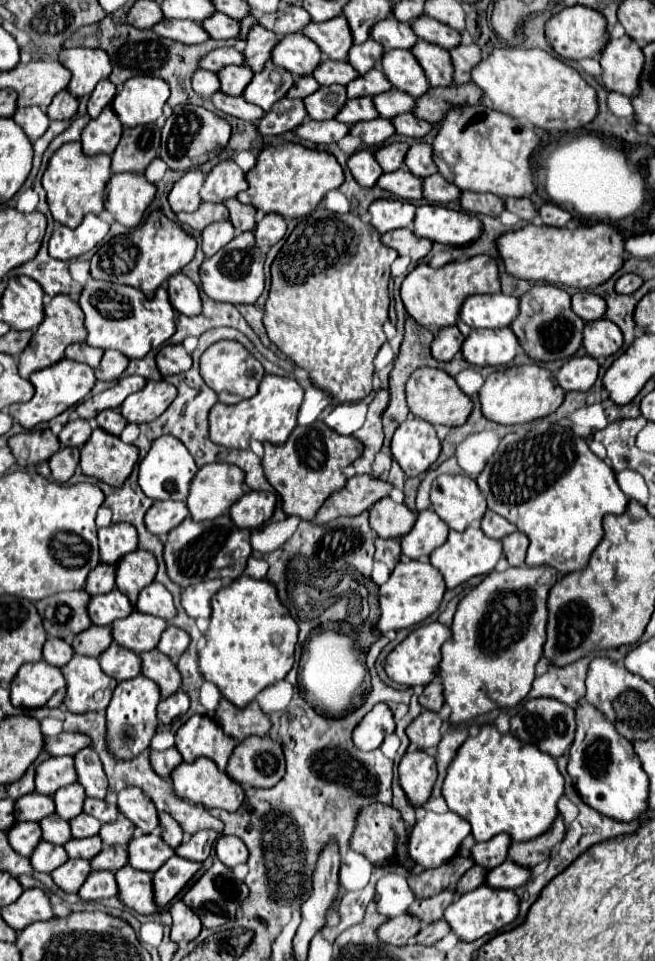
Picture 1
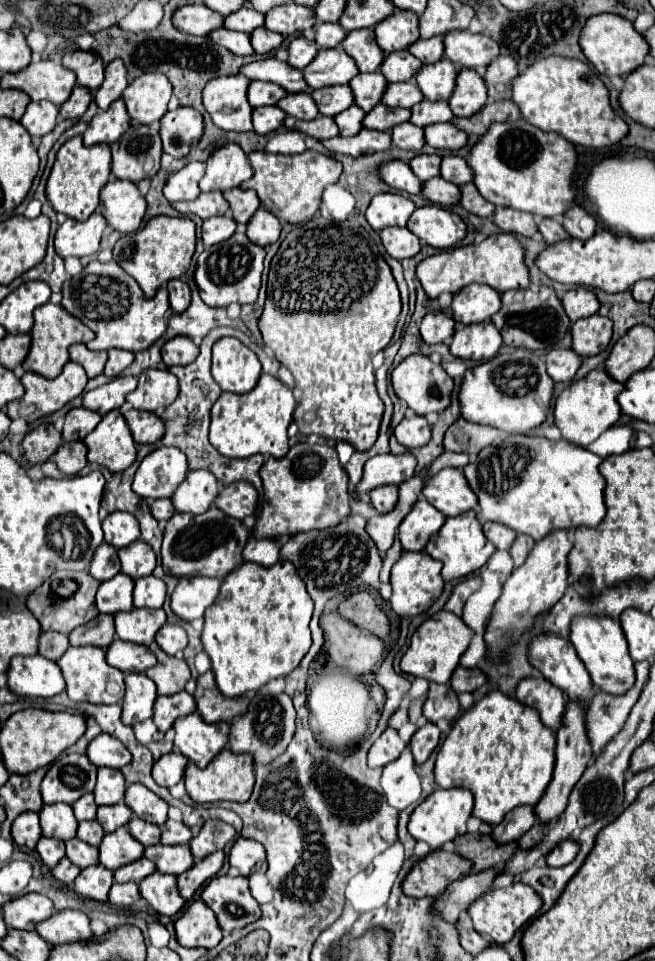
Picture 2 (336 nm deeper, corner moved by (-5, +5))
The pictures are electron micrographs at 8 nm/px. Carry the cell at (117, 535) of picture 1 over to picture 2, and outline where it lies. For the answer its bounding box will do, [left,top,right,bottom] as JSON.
[102,511,140,549]

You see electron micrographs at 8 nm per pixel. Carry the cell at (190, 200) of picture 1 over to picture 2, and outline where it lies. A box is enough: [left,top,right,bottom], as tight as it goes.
[164,161,206,201]

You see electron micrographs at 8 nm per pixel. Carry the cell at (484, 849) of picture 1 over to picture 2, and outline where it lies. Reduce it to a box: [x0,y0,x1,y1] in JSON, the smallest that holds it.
[492,807,536,845]

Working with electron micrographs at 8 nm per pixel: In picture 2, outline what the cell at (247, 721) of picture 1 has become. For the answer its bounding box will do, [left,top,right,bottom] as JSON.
[194,671,250,723]

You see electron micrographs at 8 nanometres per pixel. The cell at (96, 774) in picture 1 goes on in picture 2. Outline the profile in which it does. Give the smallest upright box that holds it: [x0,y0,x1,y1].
[94,767,126,805]

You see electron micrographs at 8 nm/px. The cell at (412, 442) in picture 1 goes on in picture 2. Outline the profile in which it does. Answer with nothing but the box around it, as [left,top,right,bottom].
[394,415,430,449]

